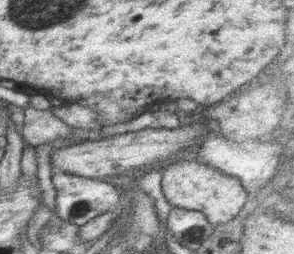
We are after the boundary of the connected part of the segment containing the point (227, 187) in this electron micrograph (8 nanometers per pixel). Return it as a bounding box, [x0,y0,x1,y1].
[161,158,248,230]

